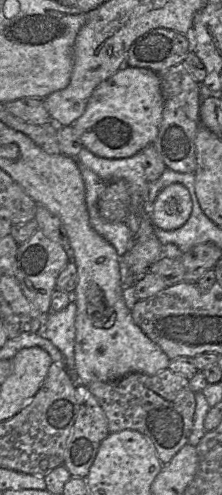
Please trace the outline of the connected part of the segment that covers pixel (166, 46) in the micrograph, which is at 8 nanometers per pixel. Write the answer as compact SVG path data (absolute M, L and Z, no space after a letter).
M157 28L140 36L128 50L125 63L127 66L147 68L160 73L174 65L182 63L186 55L192 52L193 39L175 30Z

